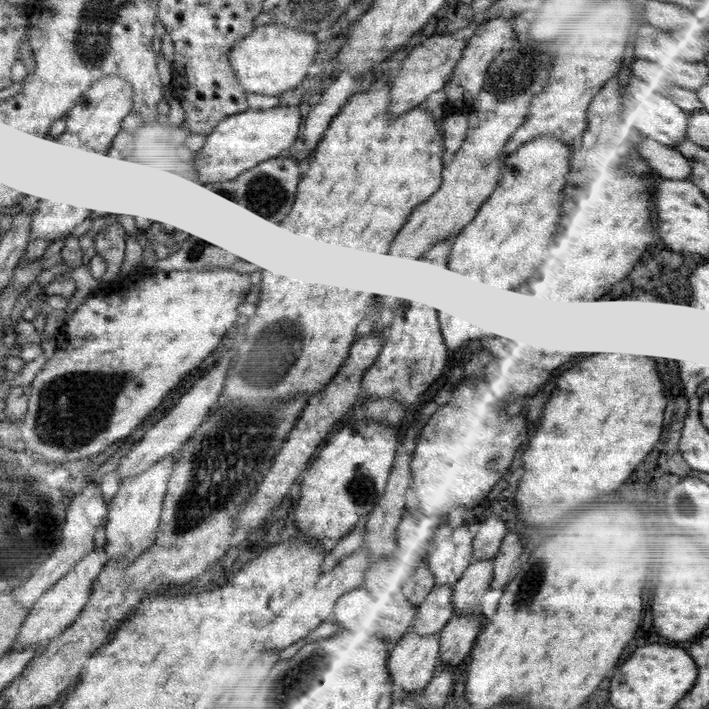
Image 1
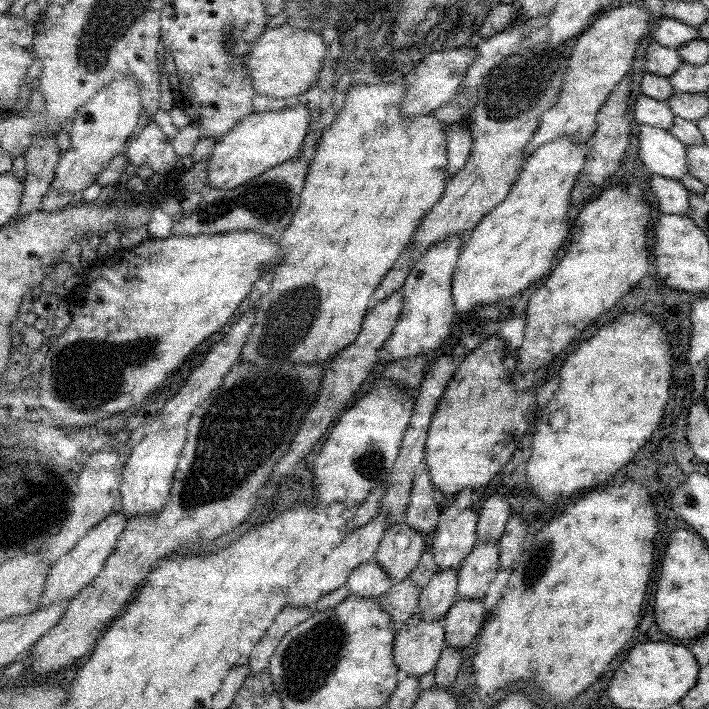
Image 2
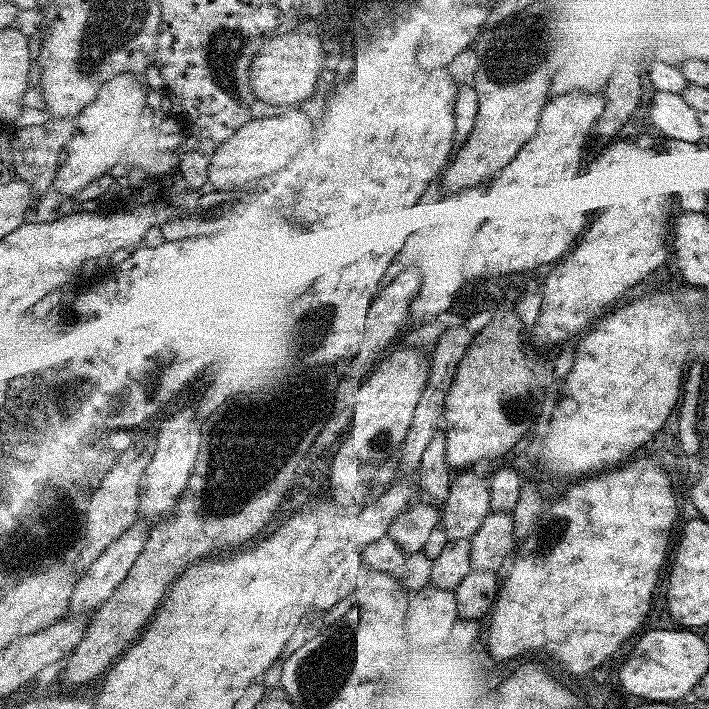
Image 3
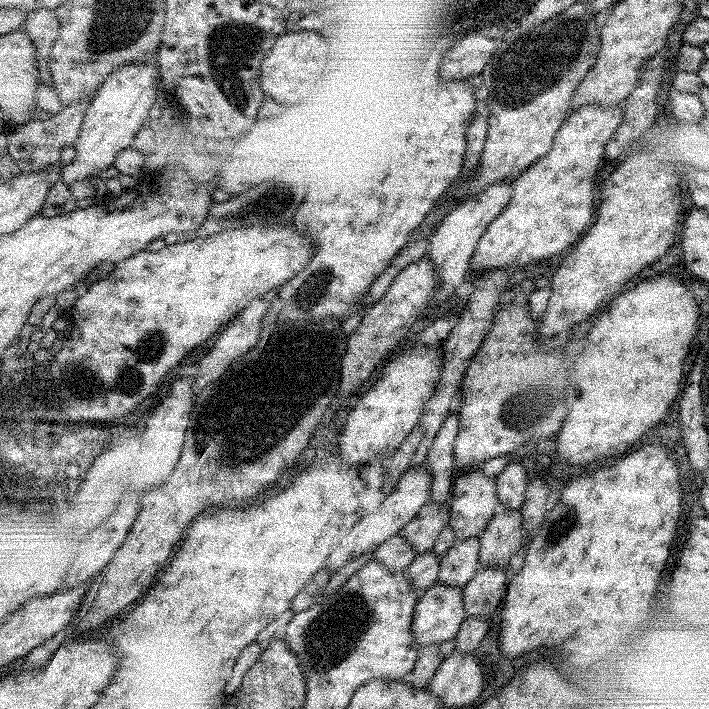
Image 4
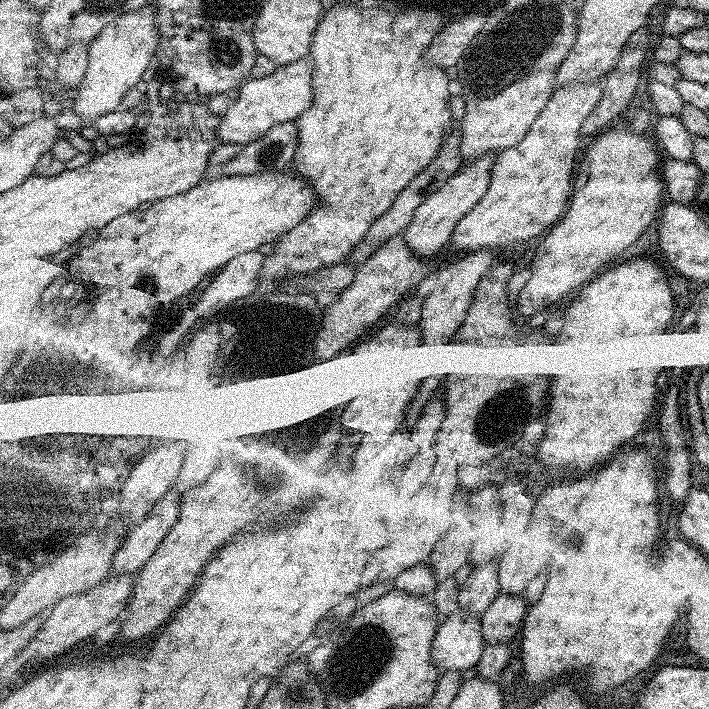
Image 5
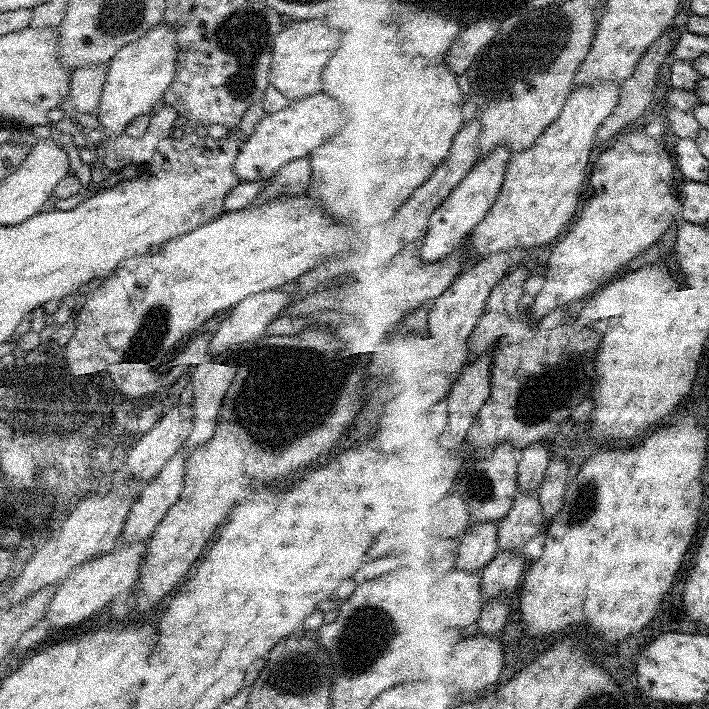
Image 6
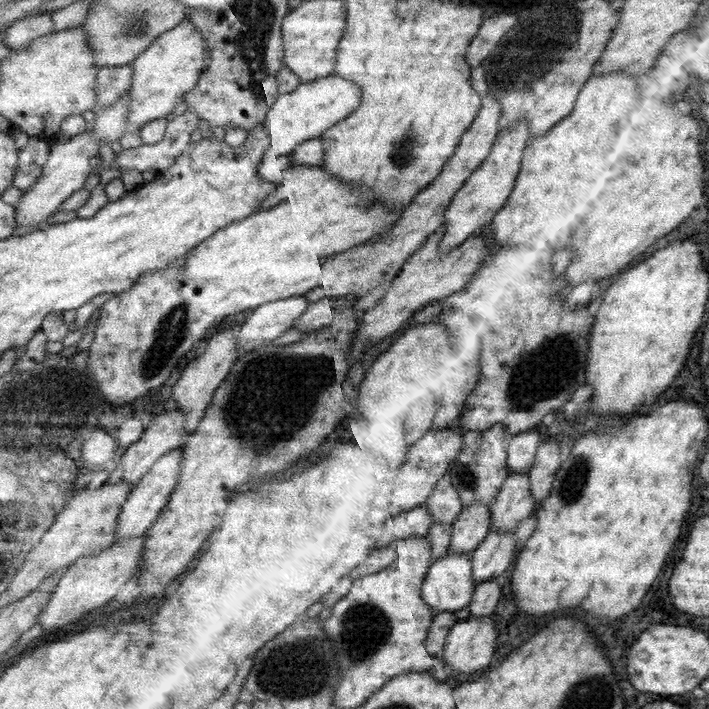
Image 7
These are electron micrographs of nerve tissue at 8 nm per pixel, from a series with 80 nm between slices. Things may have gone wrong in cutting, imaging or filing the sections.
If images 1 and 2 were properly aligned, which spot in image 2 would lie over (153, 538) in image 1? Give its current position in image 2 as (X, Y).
(163, 511)

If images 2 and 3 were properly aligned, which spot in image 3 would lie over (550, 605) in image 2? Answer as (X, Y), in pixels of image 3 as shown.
(558, 587)

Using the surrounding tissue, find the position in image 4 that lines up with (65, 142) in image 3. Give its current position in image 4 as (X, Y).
(65, 141)

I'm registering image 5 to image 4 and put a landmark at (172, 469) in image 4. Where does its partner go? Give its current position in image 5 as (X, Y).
(204, 483)

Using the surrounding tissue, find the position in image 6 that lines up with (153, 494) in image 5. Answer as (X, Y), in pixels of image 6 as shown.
(148, 475)

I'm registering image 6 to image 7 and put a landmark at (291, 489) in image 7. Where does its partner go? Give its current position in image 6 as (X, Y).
(310, 476)

